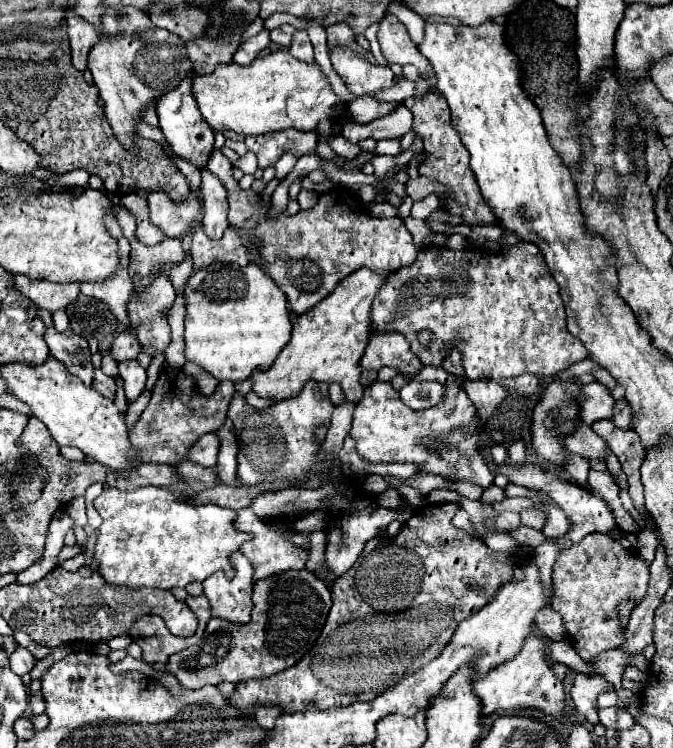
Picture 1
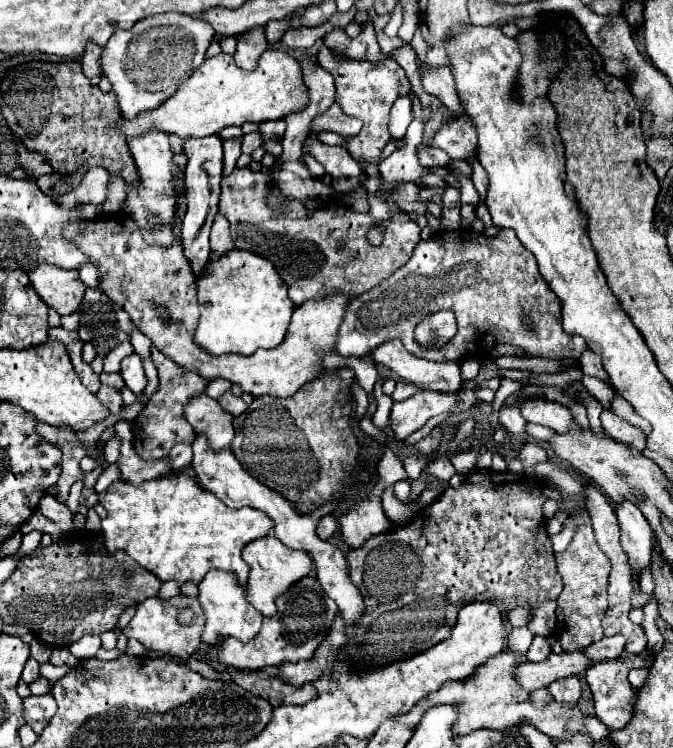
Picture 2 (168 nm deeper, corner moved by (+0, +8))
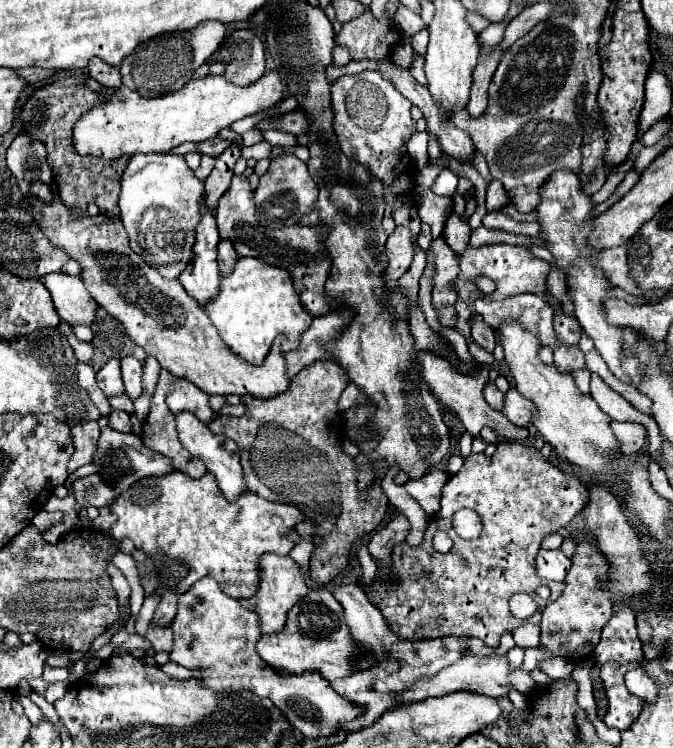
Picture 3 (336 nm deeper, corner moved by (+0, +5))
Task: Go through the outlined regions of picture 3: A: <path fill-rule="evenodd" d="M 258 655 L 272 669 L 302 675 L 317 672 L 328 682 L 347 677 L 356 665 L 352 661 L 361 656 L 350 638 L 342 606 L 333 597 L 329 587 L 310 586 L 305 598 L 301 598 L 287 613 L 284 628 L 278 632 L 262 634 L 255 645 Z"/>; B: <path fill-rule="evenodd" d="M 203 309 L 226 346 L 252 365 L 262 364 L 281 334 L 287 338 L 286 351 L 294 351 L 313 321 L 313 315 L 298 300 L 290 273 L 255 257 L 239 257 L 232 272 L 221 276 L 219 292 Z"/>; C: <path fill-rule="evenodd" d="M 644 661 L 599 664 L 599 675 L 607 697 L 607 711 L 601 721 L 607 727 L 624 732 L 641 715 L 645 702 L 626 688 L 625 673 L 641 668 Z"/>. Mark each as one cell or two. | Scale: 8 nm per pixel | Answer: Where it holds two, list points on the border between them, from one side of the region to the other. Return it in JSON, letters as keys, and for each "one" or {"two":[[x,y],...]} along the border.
{"A":"one","B":"one","C":"one"}

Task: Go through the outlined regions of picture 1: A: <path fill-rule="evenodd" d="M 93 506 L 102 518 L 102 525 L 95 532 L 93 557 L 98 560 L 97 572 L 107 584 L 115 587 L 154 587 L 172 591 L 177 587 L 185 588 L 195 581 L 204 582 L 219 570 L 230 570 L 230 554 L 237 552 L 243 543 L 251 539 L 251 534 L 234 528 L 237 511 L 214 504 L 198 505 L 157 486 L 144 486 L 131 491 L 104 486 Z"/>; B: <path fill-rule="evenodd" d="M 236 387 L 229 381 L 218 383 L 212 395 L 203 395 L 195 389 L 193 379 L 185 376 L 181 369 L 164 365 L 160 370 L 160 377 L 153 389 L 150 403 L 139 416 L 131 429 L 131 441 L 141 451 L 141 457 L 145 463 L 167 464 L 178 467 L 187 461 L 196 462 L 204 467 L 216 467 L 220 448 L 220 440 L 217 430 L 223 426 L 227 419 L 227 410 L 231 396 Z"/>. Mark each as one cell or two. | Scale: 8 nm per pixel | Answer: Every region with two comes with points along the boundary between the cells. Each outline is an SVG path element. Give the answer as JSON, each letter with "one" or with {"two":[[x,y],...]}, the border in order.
{"A":"one","B":{"two":[[216,433],[208,432],[203,434],[189,449],[189,460]]}}

